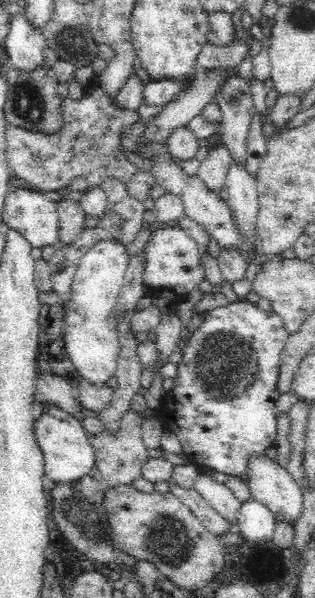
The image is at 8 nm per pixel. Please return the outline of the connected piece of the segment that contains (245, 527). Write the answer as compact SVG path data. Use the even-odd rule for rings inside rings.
M253 497L240 502L236 522L244 541L259 544L259 542L273 540L275 521L271 509Z

